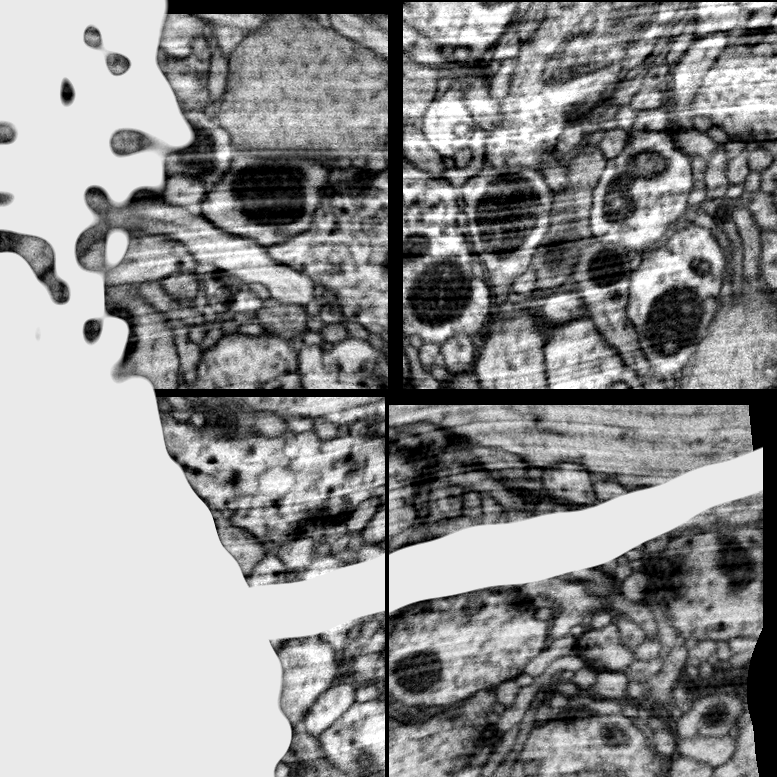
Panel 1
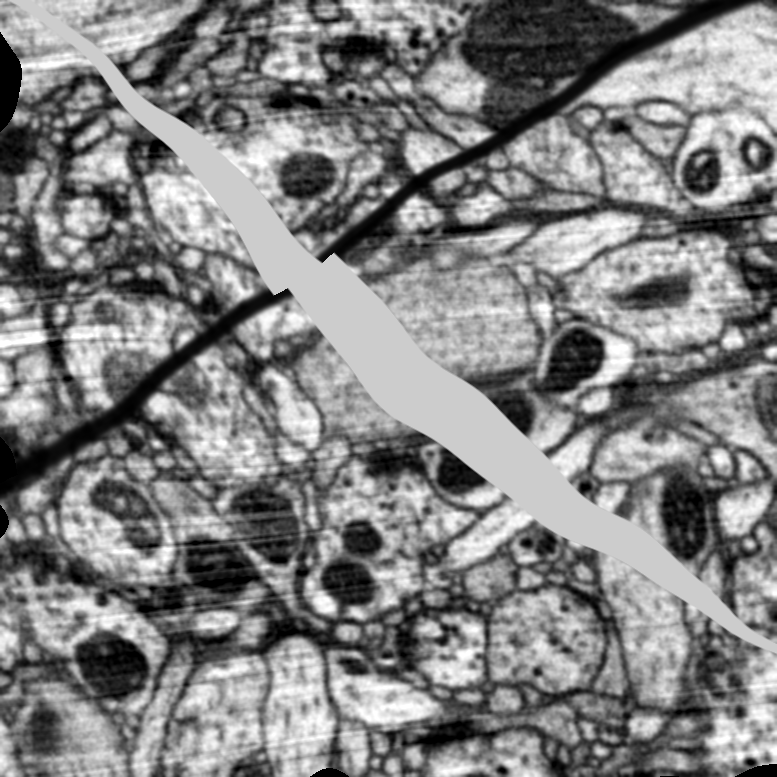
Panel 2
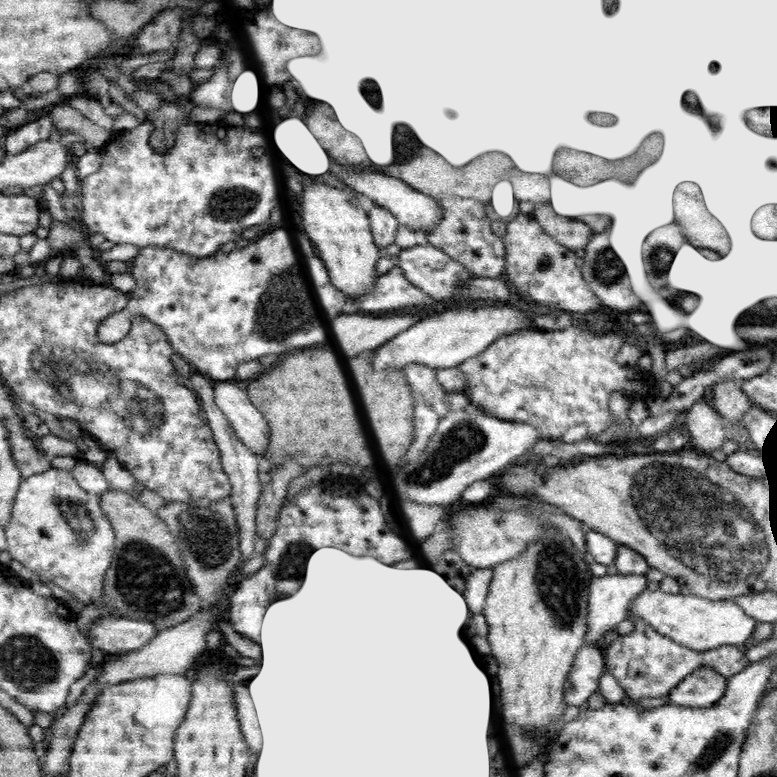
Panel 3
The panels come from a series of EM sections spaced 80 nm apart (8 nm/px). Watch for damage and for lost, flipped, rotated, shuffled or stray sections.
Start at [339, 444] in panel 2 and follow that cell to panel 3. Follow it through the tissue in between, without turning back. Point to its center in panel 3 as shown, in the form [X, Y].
[275, 494]

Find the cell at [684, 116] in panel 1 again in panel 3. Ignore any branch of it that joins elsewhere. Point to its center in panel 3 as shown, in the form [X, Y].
[3, 483]

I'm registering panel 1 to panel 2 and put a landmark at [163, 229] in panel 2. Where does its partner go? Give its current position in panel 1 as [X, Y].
[537, 666]

